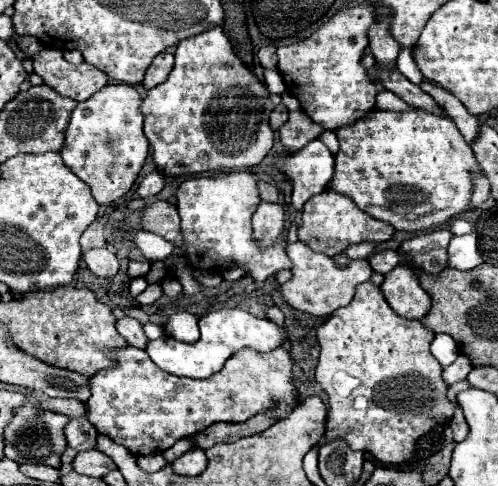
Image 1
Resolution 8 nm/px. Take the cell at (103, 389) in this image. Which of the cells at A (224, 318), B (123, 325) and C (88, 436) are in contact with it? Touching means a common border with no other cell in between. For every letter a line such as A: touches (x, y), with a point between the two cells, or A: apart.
A: touches (212, 373)
B: touches (135, 346)
C: touches (91, 423)

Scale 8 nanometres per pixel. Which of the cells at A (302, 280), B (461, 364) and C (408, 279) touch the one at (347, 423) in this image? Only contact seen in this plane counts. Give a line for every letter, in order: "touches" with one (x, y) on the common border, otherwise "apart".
A: touches (351, 298)
B: touches (443, 379)
C: touches (393, 309)

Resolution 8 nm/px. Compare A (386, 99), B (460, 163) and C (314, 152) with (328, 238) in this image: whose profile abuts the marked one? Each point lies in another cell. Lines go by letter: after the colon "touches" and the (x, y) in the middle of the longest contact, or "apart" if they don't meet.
A: apart
B: touches (362, 209)
C: touches (311, 197)

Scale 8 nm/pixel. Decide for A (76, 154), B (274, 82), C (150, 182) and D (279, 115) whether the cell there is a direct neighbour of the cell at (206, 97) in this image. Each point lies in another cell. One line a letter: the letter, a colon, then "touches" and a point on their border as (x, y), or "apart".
A: touches (142, 121)
B: touches (266, 85)
C: touches (161, 172)
D: touches (268, 120)

